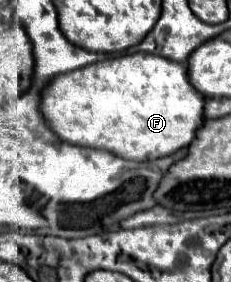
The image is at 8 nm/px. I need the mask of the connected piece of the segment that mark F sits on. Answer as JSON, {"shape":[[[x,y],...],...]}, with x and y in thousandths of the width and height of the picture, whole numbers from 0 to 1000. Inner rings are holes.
{"shape":[[[593,184],[229,277],[177,333],[169,390],[255,496],[619,574],[818,518],[879,426],[879,340],[818,298],[801,227]]]}

